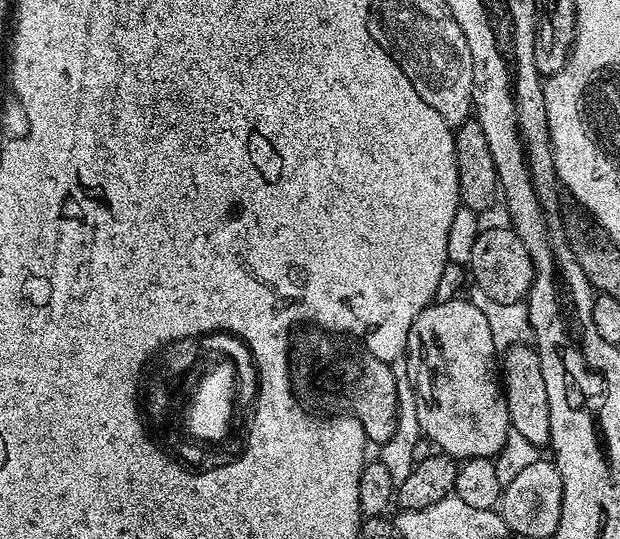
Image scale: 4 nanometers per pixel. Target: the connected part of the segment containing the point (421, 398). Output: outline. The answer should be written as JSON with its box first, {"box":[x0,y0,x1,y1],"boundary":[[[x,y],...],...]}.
{"box":[408,300,510,459],"boundary":[[[471,300],[464,301],[440,301],[427,305],[418,315],[418,319],[414,319],[412,330],[408,332],[408,363],[412,370],[414,387],[417,393],[417,409],[418,423],[420,424],[420,432],[425,438],[428,437],[433,441],[435,448],[441,453],[447,453],[448,456],[457,459],[467,459],[470,457],[491,457],[495,458],[497,453],[502,451],[502,447],[506,443],[506,435],[510,431],[508,424],[508,399],[498,384],[498,377],[492,374],[492,364],[497,364],[498,350],[494,347],[494,339],[490,339],[490,323],[486,323],[486,315],[482,315],[482,311],[478,311],[478,307],[473,305]]]}

